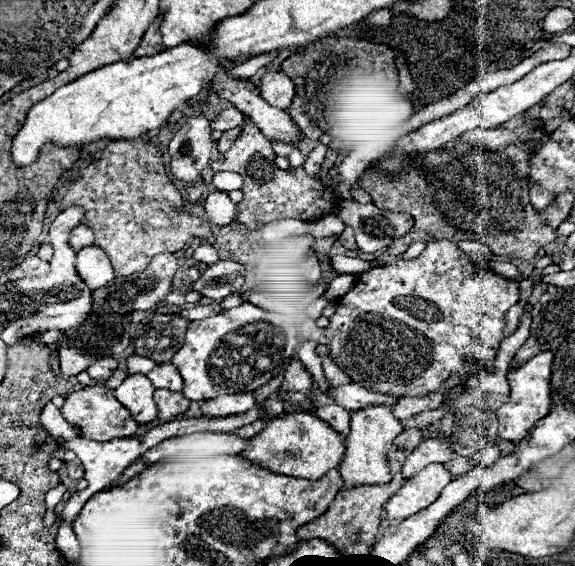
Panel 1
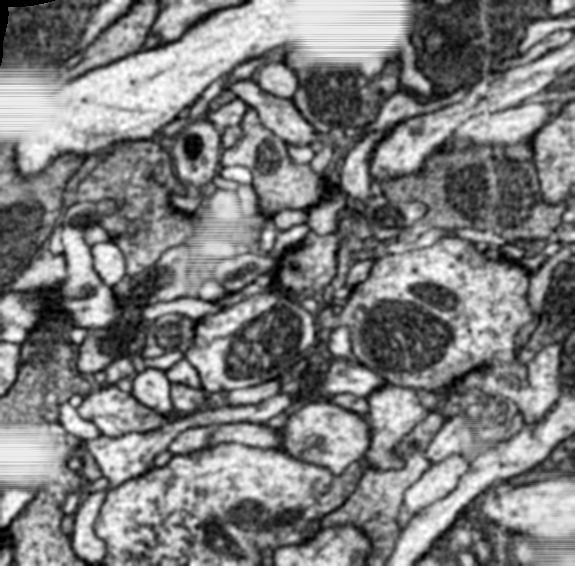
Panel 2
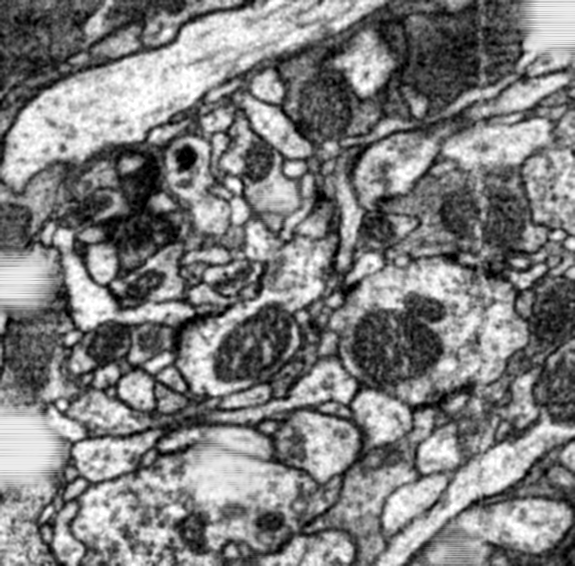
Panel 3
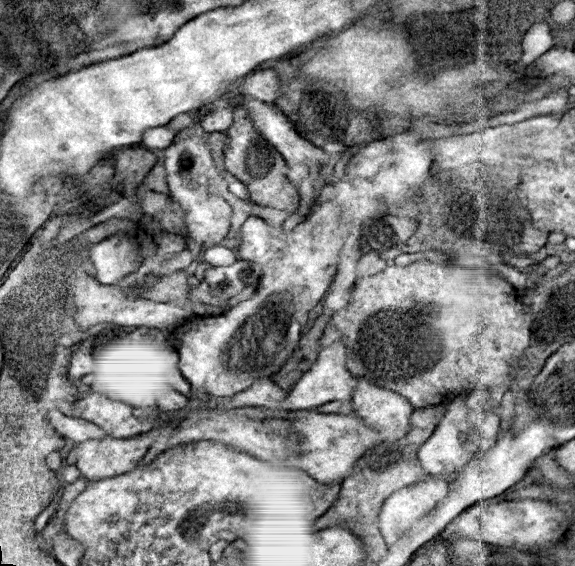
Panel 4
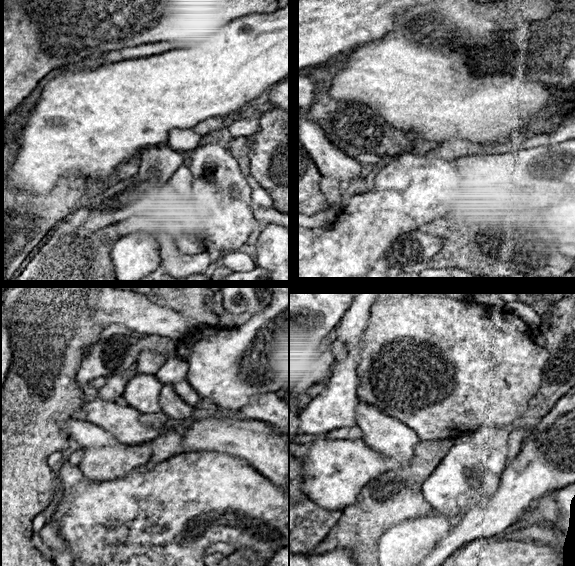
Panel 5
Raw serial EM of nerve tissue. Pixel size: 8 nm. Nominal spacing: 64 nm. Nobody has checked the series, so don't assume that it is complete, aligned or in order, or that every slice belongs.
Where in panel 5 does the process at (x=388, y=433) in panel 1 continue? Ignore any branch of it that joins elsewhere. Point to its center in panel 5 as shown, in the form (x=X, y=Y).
(x=385, y=434)

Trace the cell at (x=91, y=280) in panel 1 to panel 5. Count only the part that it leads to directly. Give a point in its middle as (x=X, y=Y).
(x=136, y=256)

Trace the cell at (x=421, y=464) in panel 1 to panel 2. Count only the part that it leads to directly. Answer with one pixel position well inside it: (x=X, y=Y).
(x=456, y=438)

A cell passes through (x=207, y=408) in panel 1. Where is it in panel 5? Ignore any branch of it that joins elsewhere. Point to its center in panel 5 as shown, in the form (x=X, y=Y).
(x=268, y=407)

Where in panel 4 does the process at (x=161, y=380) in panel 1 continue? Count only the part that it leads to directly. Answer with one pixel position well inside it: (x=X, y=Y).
(x=175, y=379)

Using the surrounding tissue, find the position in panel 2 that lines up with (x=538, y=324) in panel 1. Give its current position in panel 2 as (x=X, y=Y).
(x=551, y=308)

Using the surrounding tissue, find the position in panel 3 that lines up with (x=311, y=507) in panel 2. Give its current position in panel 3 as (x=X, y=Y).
(x=291, y=515)

